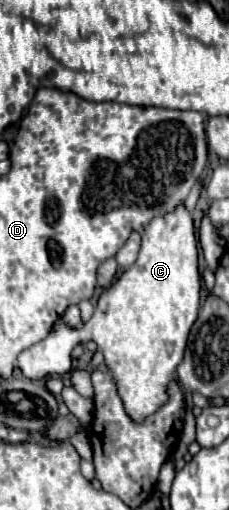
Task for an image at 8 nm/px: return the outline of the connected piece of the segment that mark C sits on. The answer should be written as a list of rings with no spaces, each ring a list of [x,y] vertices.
[[[179,204],[173,212],[163,216],[155,216],[143,230],[141,236],[141,250],[139,258],[133,266],[129,266],[115,284],[103,290],[95,312],[89,322],[81,328],[65,330],[65,322],[57,320],[39,344],[27,348],[19,356],[19,368],[27,380],[45,382],[53,376],[65,376],[71,372],[71,352],[77,344],[95,342],[105,356],[107,368],[113,372],[113,378],[119,388],[119,396],[127,408],[127,414],[133,420],[143,420],[155,410],[159,410],[167,400],[167,384],[173,380],[175,366],[183,360],[183,352],[187,346],[187,336],[197,320],[199,314],[199,300],[201,300],[201,276],[199,276],[199,246],[197,246],[197,230],[191,212],[185,204]]]

